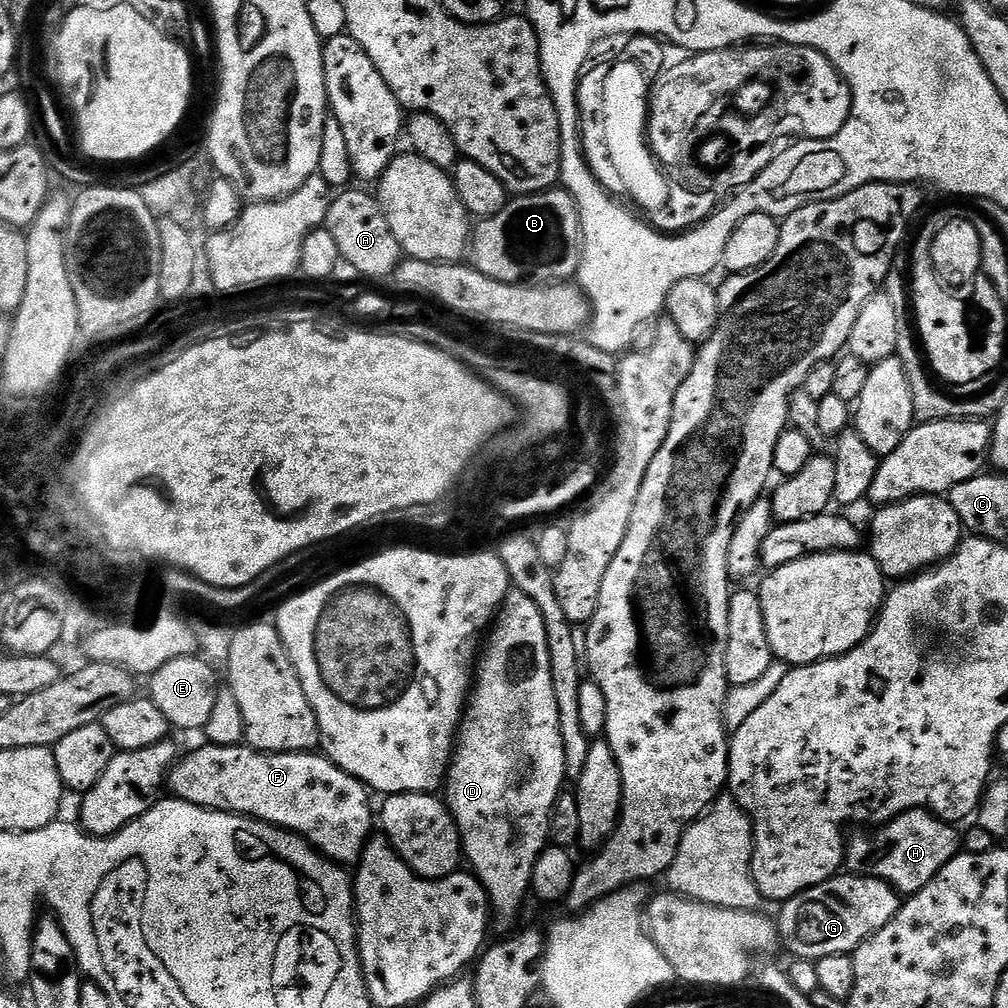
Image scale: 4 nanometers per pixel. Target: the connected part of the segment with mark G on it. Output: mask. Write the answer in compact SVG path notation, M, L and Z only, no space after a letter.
M837 874L783 901L778 915L780 944L801 960L821 960L826 954L851 954L863 940L882 930L902 903L901 893L874 875Z

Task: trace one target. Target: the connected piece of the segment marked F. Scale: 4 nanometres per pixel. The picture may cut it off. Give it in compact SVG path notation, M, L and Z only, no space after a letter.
M205 743L204 748L196 748L193 752L188 752L179 757L176 763L168 770L166 788L175 799L185 800L199 808L210 808L213 812L230 812L233 816L251 816L254 820L260 820L263 824L273 824L276 828L285 828L286 831L301 836L308 841L317 852L326 860L332 861L333 864L341 866L352 866L359 861L360 855L364 853L364 847L368 844L374 829L374 808L368 801L370 797L369 789L361 780L356 780L350 774L342 771L332 760L323 754L316 752L257 752L256 749L245 746L244 744L235 744L234 746L218 746L217 744Z

